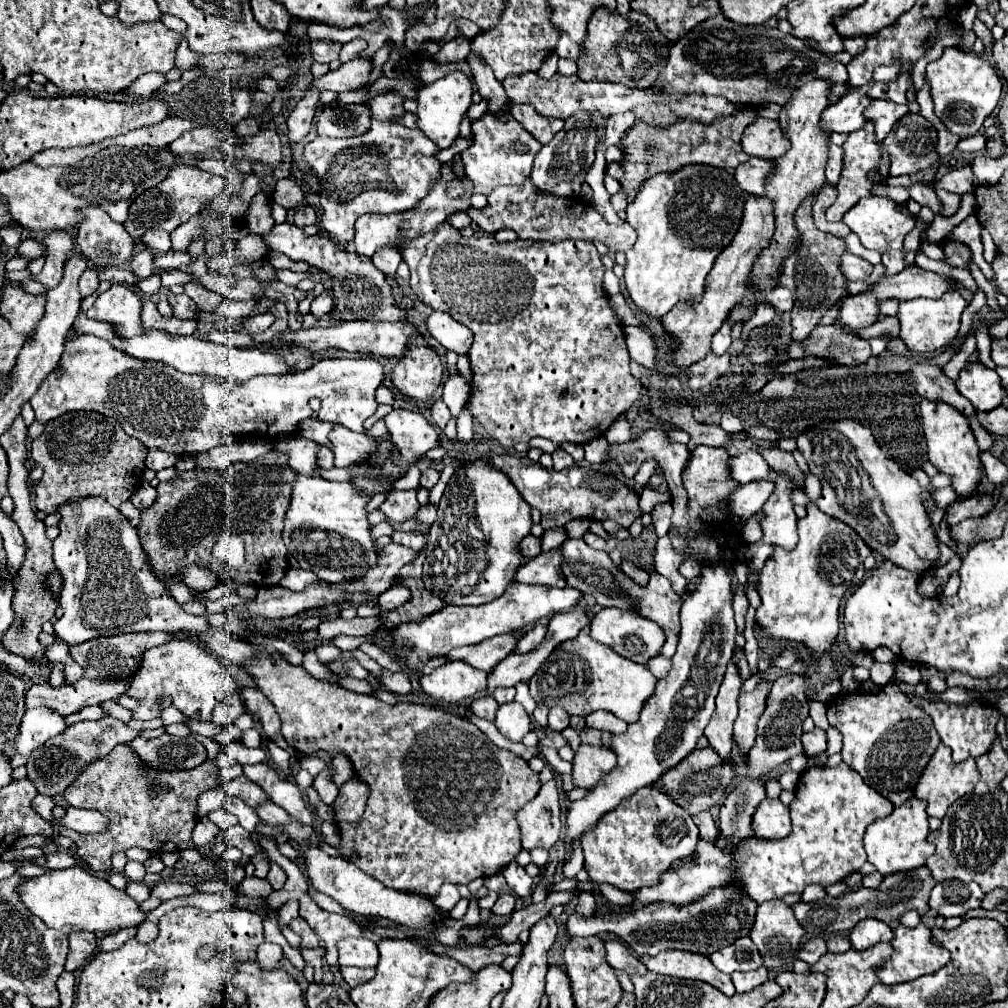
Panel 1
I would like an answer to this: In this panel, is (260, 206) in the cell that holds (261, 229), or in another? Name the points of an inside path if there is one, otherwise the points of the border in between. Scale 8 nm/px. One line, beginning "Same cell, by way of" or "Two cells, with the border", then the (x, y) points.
Same cell, by way of (263, 218)

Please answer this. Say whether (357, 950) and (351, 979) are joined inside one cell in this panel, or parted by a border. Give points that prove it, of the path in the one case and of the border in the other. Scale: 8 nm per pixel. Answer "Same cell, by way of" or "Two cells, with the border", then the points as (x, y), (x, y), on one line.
Two cells, with the border (340, 967), (351, 966), (358, 968), (376, 968)

